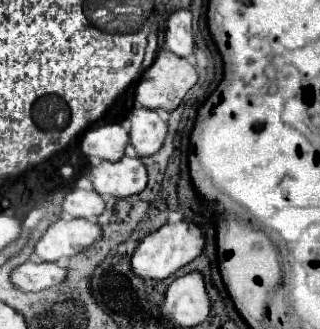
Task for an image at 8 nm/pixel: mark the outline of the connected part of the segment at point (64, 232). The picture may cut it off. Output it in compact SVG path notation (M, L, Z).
M61 210L58 220L34 245L34 253L42 261L60 261L90 247L96 239L100 239L98 223L62 215Z

